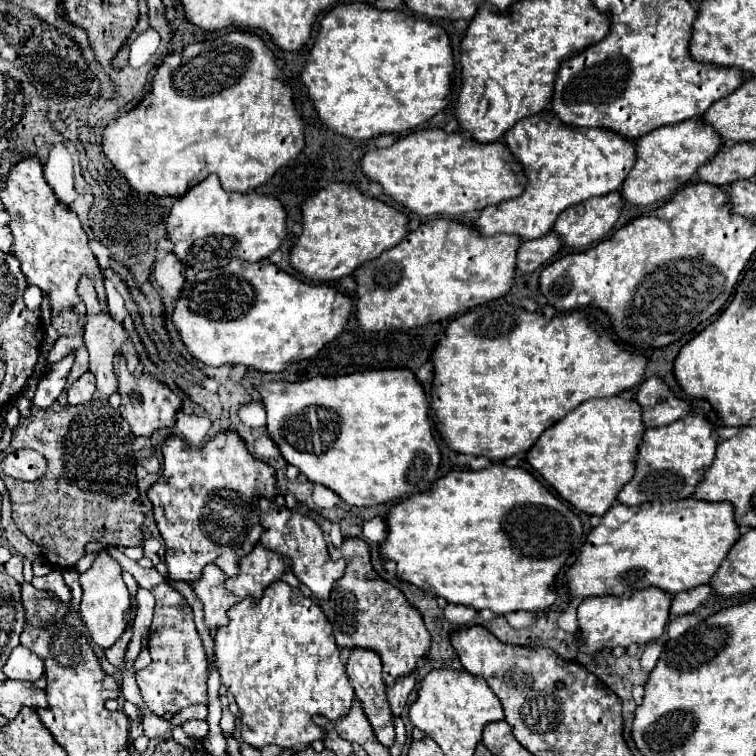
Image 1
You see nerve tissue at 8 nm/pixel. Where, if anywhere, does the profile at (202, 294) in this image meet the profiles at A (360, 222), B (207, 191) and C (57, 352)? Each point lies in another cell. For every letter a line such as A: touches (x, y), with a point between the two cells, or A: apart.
A: touches (317, 282)
B: touches (230, 262)
C: apart

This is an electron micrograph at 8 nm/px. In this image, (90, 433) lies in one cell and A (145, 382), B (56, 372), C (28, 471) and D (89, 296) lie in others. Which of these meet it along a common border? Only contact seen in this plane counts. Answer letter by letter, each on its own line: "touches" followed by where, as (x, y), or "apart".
A: touches (126, 421)
B: touches (43, 408)
C: touches (28, 480)
D: touches (61, 405)

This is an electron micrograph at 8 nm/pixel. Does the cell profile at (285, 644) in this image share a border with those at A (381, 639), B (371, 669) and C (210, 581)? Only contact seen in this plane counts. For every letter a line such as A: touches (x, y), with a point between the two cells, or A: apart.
A: touches (329, 622)
B: touches (349, 682)
C: touches (227, 616)

